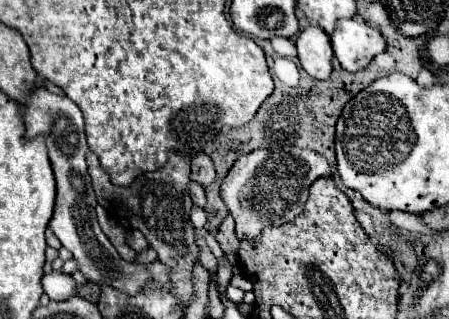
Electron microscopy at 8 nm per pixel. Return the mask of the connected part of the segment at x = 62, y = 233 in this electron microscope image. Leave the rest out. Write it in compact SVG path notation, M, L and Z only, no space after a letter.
M39 86L23 106L25 106L25 126L27 126L25 136L27 138L35 138L37 134L45 136L49 148L49 160L57 180L57 200L55 200L53 218L49 220L49 228L59 238L59 242L73 254L73 258L77 260L77 268L85 274L87 280L99 286L103 284L113 286L115 290L121 290L129 296L139 294L147 286L153 286L153 276L149 274L147 264L125 262L121 256L117 256L117 250L113 248L113 244L107 240L107 236L97 224L97 216L95 216L97 200L85 162L89 146L85 140L85 122L81 110L67 96L51 94L45 86Z

